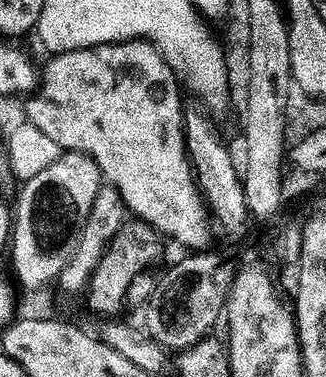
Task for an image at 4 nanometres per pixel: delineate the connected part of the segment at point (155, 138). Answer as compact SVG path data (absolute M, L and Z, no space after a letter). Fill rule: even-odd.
M123 41L122 43L118 43L117 45L99 45L98 47L90 47L89 49L83 49L82 51L70 51L69 53L59 53L56 56L51 58L52 62L49 63L48 66L43 66L42 69L42 80L40 83L39 89L36 90L35 93L31 94L27 98L26 104L28 104L28 117L26 117L27 124L33 125L34 127L38 127L38 131L42 131L42 135L47 135L48 138L54 143L58 143L58 147L62 151L67 151L70 153L84 153L90 160L96 164L98 168L100 168L101 178L111 188L117 189L118 192L122 195L122 199L124 200L125 205L128 206L129 214L135 215L139 220L147 221L149 225L152 226L153 229L159 231L169 242L177 241L180 245L185 245L185 250L188 251L204 251L209 248L208 245L212 241L212 229L208 226L208 219L210 221L210 213L206 208L206 202L202 196L201 190L198 188L197 180L194 176L194 168L191 161L188 160L188 145L184 142L184 115L186 112L186 106L184 106L184 101L180 98L180 85L176 82L175 77L172 75L174 73L173 66L170 64L167 57L164 56L163 53L160 52L159 49L156 48L155 45L151 45L148 41Z

